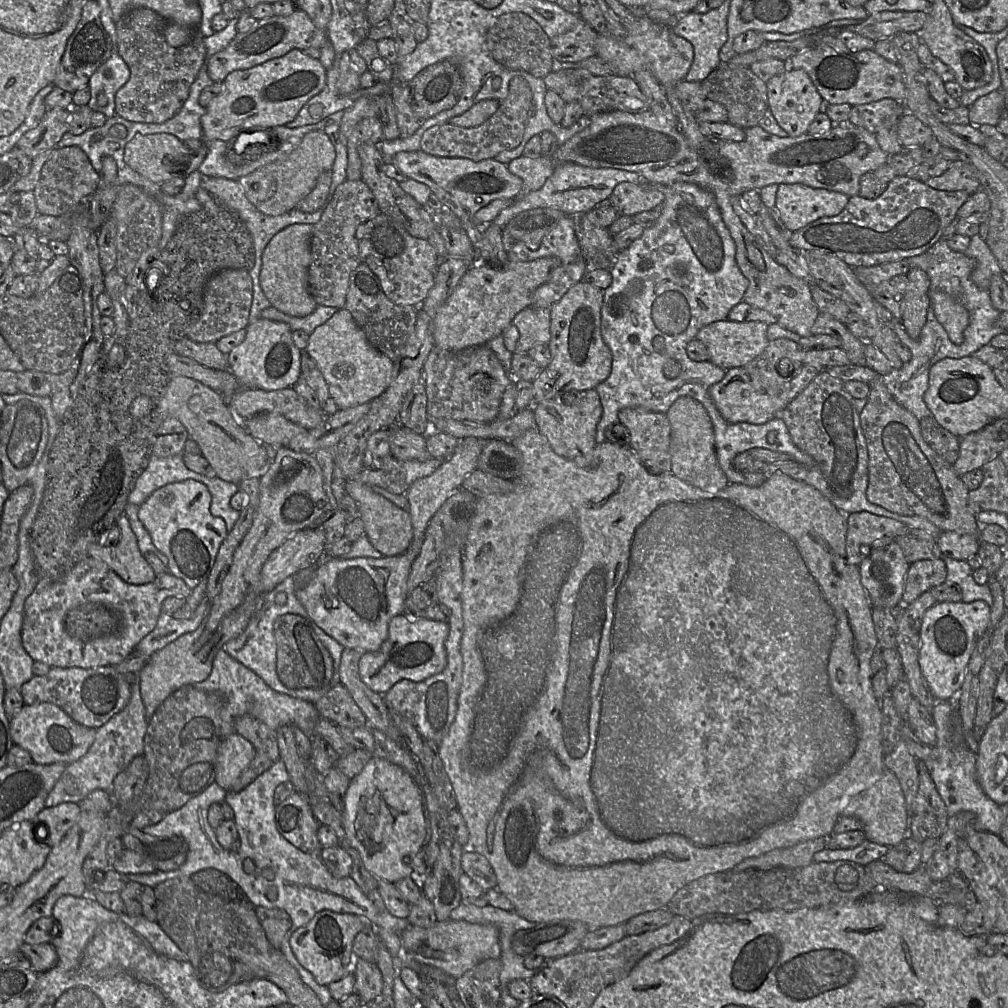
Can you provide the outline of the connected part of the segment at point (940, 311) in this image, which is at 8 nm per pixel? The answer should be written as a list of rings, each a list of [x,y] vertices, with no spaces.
[[[931,291],[930,305],[938,321],[943,325],[950,340],[960,345],[964,341],[964,331],[969,324],[969,313],[954,296],[943,291]]]

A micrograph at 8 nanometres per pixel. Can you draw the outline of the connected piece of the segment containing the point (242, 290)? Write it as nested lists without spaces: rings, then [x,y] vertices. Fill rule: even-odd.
[[[222,269],[206,282],[203,293],[204,309],[199,320],[186,330],[186,337],[199,343],[215,343],[249,324],[253,301],[253,281],[244,269]]]

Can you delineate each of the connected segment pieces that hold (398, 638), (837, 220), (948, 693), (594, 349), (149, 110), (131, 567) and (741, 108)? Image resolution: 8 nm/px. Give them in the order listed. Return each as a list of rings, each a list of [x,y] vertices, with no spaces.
[[[404,614],[394,616],[389,622],[388,637],[379,650],[364,652],[360,657],[359,674],[362,681],[383,696],[403,679],[421,682],[441,673],[447,664],[445,641],[448,634],[449,624],[446,621],[409,618]]]
[[[912,174],[897,176],[876,199],[852,196],[841,213],[819,218],[800,230],[794,231],[790,245],[795,250],[818,251],[835,256],[852,268],[870,267],[918,256],[927,252],[943,235],[944,230],[956,218],[960,207],[970,194],[965,191],[943,191],[929,187]]]
[[[983,600],[935,603],[924,614],[920,629],[919,665],[937,701],[956,698],[972,652],[989,628],[991,607]]]
[[[584,280],[573,285],[551,309],[551,339],[549,349],[552,360],[547,367],[548,373],[554,378],[557,395],[568,391],[584,391],[596,388],[606,380],[612,370],[612,353],[601,334],[601,308],[604,291]]]
[[[149,8],[132,9],[115,24],[117,51],[130,70],[128,82],[117,91],[115,96],[116,114],[126,120],[140,123],[163,123],[169,120],[184,105],[190,87],[205,61],[205,37],[197,30],[188,44],[178,48],[170,46],[164,37],[166,20]]]
[[[125,514],[120,516],[116,526],[121,531],[120,541],[111,547],[92,543],[88,547],[88,555],[105,562],[123,581],[129,584],[151,583],[156,574],[141,553],[137,538]]]
[[[721,63],[702,82],[709,100],[723,105],[728,113],[728,122],[747,129],[758,125],[768,110],[767,86],[749,67],[730,68]]]

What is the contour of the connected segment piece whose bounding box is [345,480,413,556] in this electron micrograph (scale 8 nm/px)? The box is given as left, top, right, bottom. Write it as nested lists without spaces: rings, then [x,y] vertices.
[[[347,480],[345,490],[358,506],[359,515],[364,522],[364,534],[373,547],[384,556],[396,556],[405,552],[413,538],[413,527],[409,512],[375,493],[371,487],[355,480]]]

